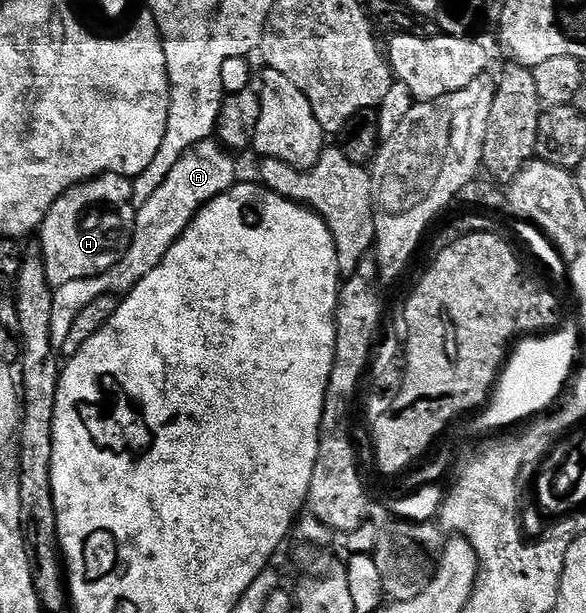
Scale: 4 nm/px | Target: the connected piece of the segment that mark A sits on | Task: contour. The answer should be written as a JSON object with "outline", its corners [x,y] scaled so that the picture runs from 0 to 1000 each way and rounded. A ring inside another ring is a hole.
{"outline":[[[369,228],[340,232],[331,243],[319,245],[311,261],[304,261],[304,268],[290,274],[290,287],[276,294],[270,313],[263,313],[263,320],[256,320],[249,333],[235,338],[232,372],[225,377],[218,408],[205,427],[195,431],[195,437],[159,454],[119,457],[119,463],[94,468],[89,483],[92,509],[85,509],[85,555],[90,564],[99,568],[113,561],[113,548],[119,543],[126,522],[133,522],[133,509],[140,509],[147,496],[167,489],[167,483],[183,480],[210,483],[239,462],[242,450],[270,437],[276,418],[283,418],[288,405],[305,392],[311,378],[328,364],[340,343],[353,330],[403,302],[406,285],[403,285],[403,264],[396,258],[401,256]]]}

